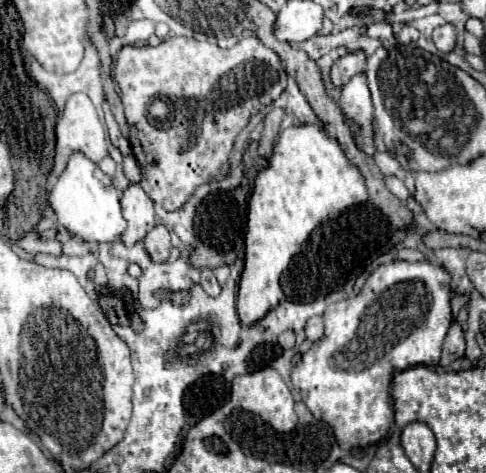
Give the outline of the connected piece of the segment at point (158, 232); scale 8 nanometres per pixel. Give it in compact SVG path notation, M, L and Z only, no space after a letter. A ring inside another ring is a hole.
M156 225L154 229L150 229L144 237L144 243L146 243L146 251L150 253L152 261L164 263L168 259L172 243L170 243L170 233L164 225Z

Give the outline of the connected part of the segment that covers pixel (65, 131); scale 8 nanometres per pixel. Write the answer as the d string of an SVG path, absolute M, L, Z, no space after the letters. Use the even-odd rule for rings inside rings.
M74 93L68 99L66 109L58 115L58 121L56 121L56 157L54 157L54 169L52 169L54 177L58 177L64 171L64 167L74 151L84 153L94 163L100 163L108 155L104 127L98 119L98 113L96 113L90 97L84 93Z

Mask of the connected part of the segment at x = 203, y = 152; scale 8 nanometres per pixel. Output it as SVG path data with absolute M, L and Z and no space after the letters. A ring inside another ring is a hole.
M172 37L158 47L124 47L116 57L114 79L120 87L120 99L130 125L130 147L142 171L140 185L166 211L180 209L196 187L230 173L230 151L238 133L250 117L260 113L260 109L270 105L286 89L286 71L280 57L258 37L242 39L230 49L220 49L216 43L196 41L194 37ZM156 99L172 105L174 115L168 123L154 123L150 119L148 107Z

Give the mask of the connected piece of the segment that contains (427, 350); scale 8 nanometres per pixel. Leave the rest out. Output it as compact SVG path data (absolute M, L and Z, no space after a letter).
M392 261L380 265L368 279L362 291L346 301L332 303L324 319L324 337L306 351L290 371L290 381L300 393L310 413L332 427L336 441L342 449L368 447L380 443L394 423L392 403L392 377L398 371L426 365L436 367L440 361L442 341L452 323L450 313L450 273L432 261Z

